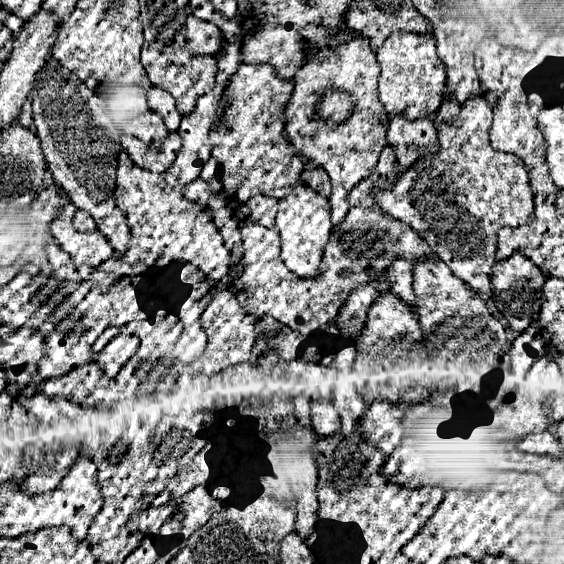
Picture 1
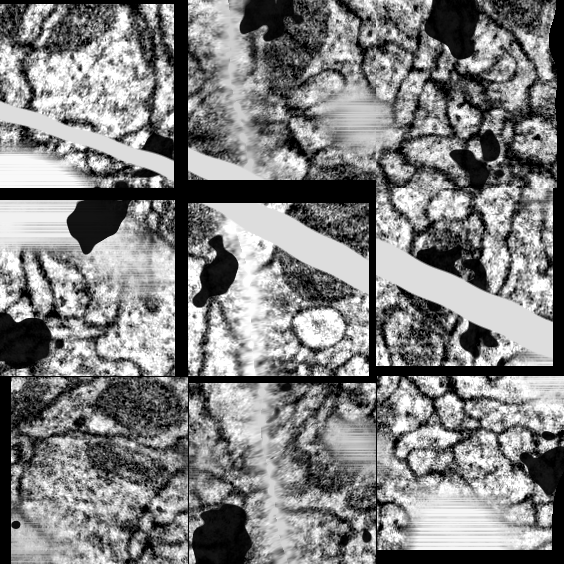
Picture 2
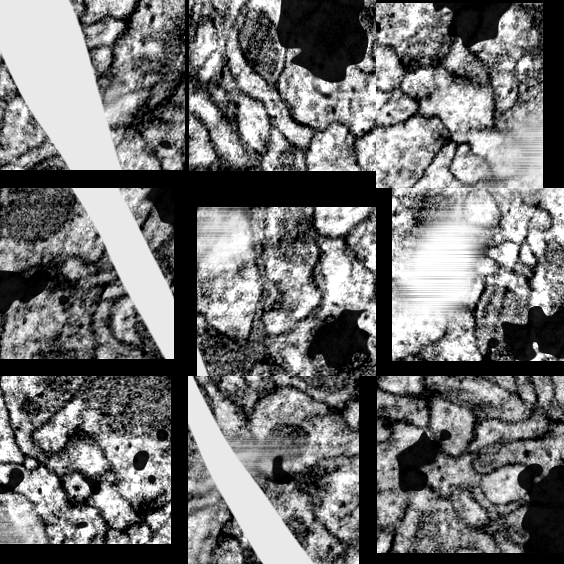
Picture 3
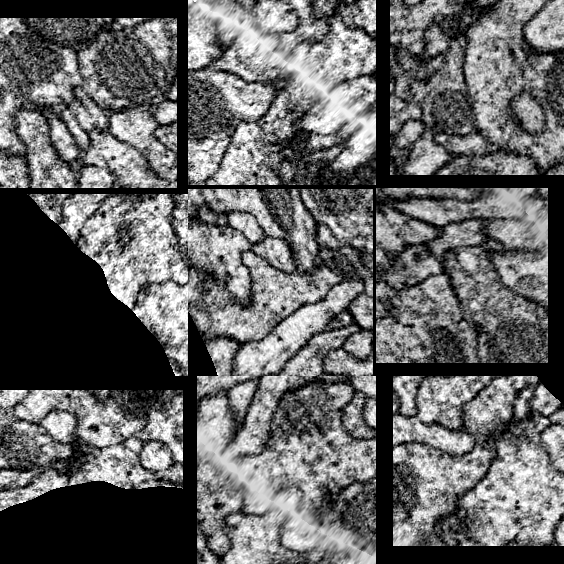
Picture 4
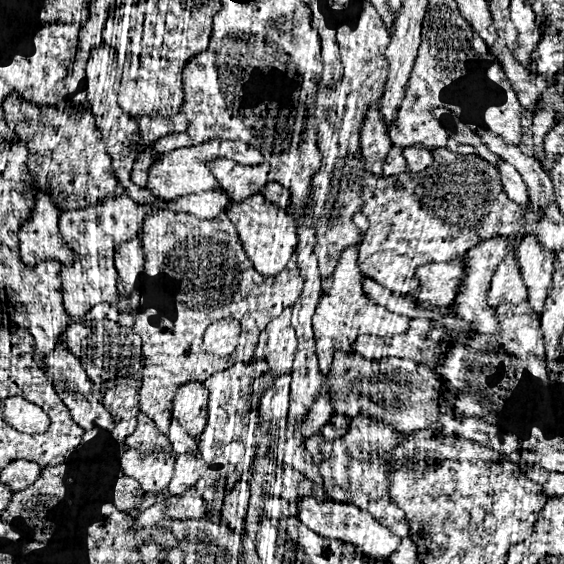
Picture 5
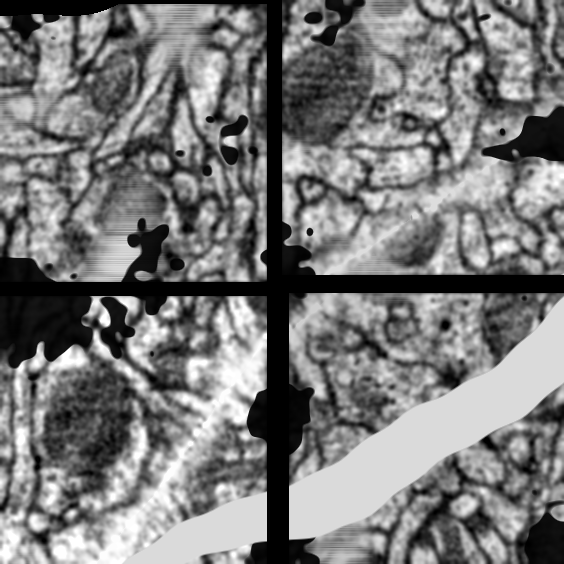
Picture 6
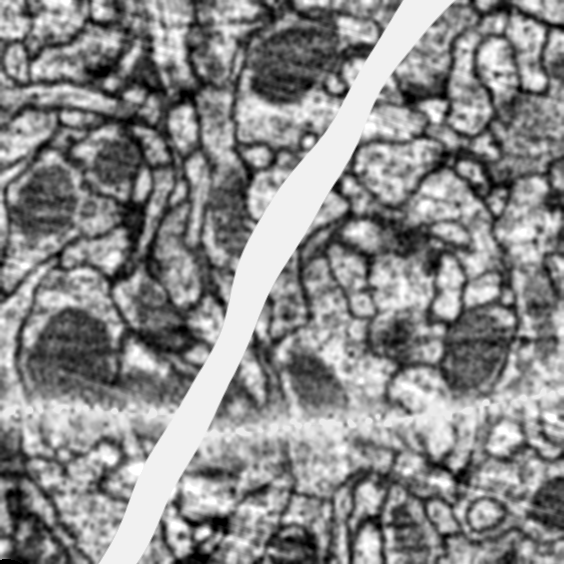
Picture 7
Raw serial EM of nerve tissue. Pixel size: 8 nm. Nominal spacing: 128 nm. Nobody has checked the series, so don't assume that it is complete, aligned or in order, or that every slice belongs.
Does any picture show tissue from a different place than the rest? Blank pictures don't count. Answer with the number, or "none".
none

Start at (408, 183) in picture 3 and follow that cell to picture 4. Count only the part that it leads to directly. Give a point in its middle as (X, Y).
(276, 17)

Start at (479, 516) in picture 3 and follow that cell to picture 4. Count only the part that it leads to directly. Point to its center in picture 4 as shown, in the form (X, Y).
(427, 156)

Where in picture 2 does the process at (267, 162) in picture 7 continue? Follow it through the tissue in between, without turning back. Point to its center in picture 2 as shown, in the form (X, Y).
(275, 136)

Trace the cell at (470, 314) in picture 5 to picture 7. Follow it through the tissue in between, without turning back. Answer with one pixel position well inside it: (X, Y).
(110, 253)

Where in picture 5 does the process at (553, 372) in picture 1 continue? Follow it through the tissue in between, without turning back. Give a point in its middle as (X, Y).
(81, 397)

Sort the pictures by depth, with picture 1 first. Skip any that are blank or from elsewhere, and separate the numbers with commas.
1, 4, 2, 5, 6, 7, 3

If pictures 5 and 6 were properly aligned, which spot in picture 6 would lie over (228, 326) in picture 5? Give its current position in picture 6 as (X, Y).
(398, 315)

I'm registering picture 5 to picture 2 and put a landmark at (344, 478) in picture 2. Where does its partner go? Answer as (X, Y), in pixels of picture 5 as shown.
(197, 487)

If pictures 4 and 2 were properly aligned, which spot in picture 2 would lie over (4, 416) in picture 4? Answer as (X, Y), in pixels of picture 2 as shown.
(417, 243)

